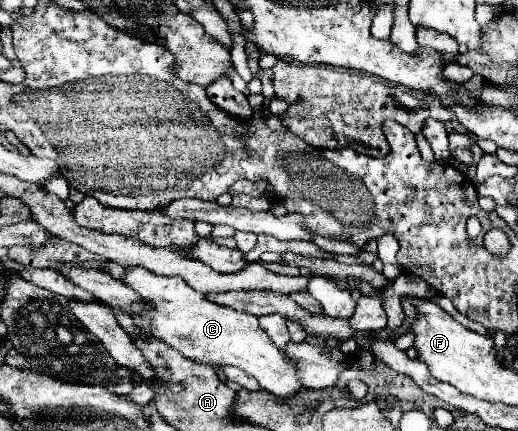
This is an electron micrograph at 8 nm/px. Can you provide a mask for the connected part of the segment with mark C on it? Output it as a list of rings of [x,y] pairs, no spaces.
[[[127,266],[121,282],[147,302],[147,310],[131,314],[135,318],[135,326],[143,326],[147,334],[179,350],[185,358],[199,364],[237,366],[245,374],[253,376],[261,388],[279,398],[287,398],[301,390],[295,368],[285,362],[279,348],[259,328],[257,316],[211,302],[205,294],[187,286],[179,276],[157,276],[141,266]]]

